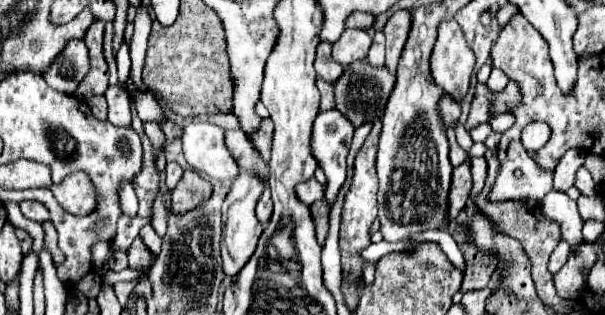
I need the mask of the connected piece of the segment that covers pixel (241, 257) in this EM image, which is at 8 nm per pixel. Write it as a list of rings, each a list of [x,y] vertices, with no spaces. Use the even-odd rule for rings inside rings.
[[[240,171],[238,177],[234,179],[224,203],[222,203],[222,241],[220,241],[220,249],[222,249],[222,269],[226,275],[234,277],[238,275],[238,271],[246,265],[246,261],[252,257],[256,243],[264,231],[264,225],[256,219],[254,215],[254,207],[258,203],[258,199],[262,197],[262,191],[266,189],[266,183],[262,179],[258,179],[258,175],[250,173],[250,171]]]

